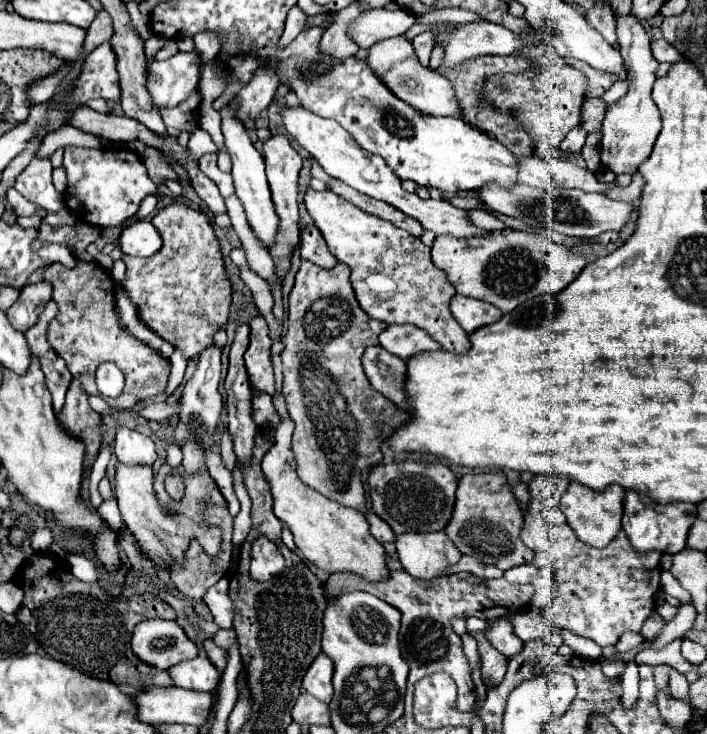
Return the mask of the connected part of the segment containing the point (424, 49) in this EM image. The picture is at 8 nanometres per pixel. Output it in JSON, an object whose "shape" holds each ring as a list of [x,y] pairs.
{"shape":[[[434,31],[420,33],[418,37],[414,37],[412,45],[414,45],[414,51],[416,51],[416,55],[418,55],[420,63],[422,63],[424,67],[428,67],[430,53],[432,53],[432,49],[434,49],[434,45],[436,45],[436,33],[434,33]]]}

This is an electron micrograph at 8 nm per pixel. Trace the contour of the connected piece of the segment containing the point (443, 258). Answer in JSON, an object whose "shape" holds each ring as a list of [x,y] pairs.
{"shape":[[[492,231],[488,237],[458,239],[440,235],[432,247],[432,261],[446,271],[460,295],[496,305],[502,313],[514,311],[520,303],[538,295],[556,295],[566,289],[584,269],[586,261],[568,247],[544,241],[528,231]]]}

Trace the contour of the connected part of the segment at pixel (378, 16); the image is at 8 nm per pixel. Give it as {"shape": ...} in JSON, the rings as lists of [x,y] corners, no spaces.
{"shape":[[[374,9],[366,15],[360,15],[360,19],[354,19],[354,23],[348,25],[348,35],[360,49],[368,49],[376,41],[404,35],[414,23],[416,17],[410,11]]]}

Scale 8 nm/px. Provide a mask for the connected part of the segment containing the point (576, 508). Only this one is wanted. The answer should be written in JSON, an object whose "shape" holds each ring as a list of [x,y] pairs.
{"shape":[[[570,483],[560,499],[560,507],[568,519],[568,525],[574,529],[580,541],[596,549],[602,549],[616,537],[616,533],[622,527],[620,525],[622,501],[624,501],[624,487],[608,487],[608,491],[598,493],[598,491],[588,491],[588,487],[580,487],[580,483]]]}

